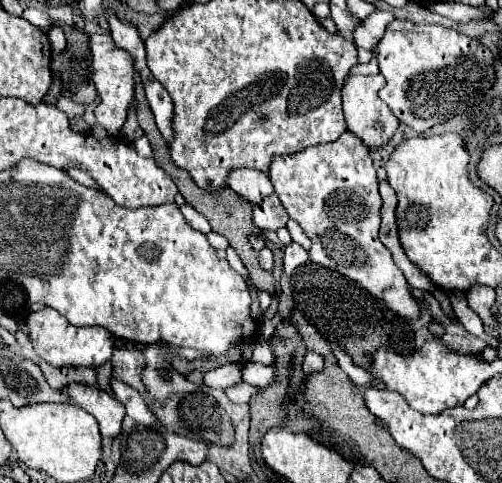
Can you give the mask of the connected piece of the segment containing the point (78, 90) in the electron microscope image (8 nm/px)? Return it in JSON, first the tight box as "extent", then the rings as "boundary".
{"extent":[52,25,96,103],"boundary":[[[64,25],[68,39],[68,55],[52,59],[52,69],[62,73],[62,95],[76,103],[92,103],[96,99],[96,87],[92,81],[92,55],[90,35],[74,27]]]}

